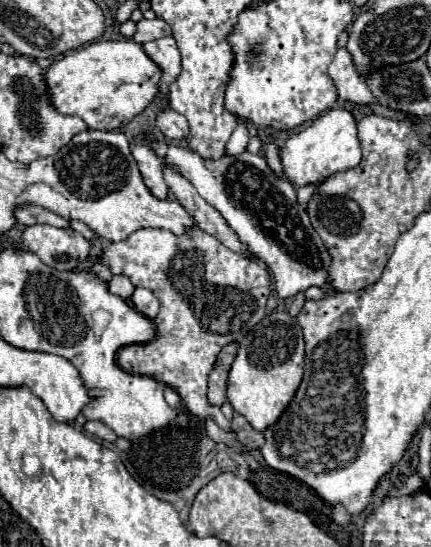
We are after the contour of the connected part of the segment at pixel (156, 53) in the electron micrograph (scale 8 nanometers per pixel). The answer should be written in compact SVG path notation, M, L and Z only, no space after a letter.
M165 36L159 40L151 40L143 44L145 54L161 68L161 82L159 82L159 94L169 94L169 84L179 76L181 72L181 56L177 50L177 44L173 36Z

